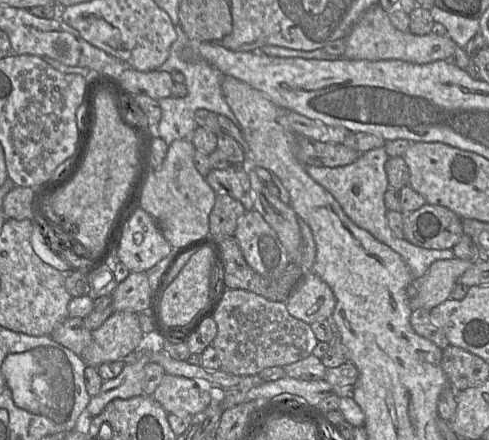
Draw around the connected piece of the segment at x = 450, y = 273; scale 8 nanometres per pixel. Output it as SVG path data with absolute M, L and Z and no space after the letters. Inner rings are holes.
M458 258L433 262L420 279L418 294L409 301L411 310L423 308L430 311L450 299L458 279L472 263L473 260Z

